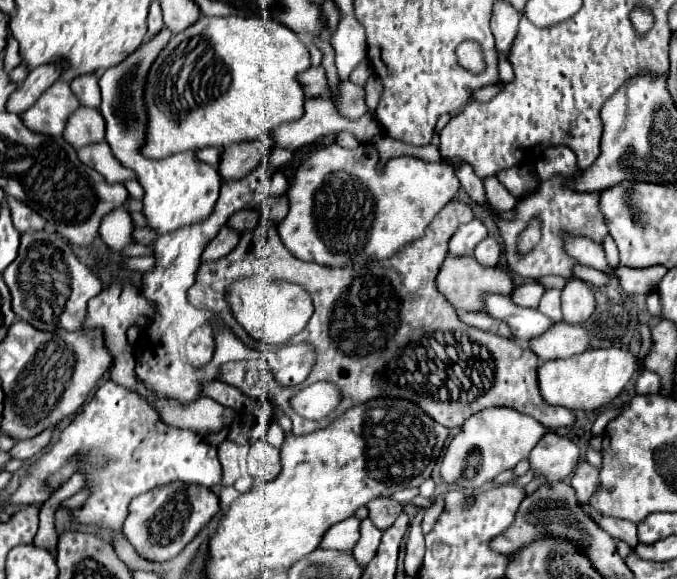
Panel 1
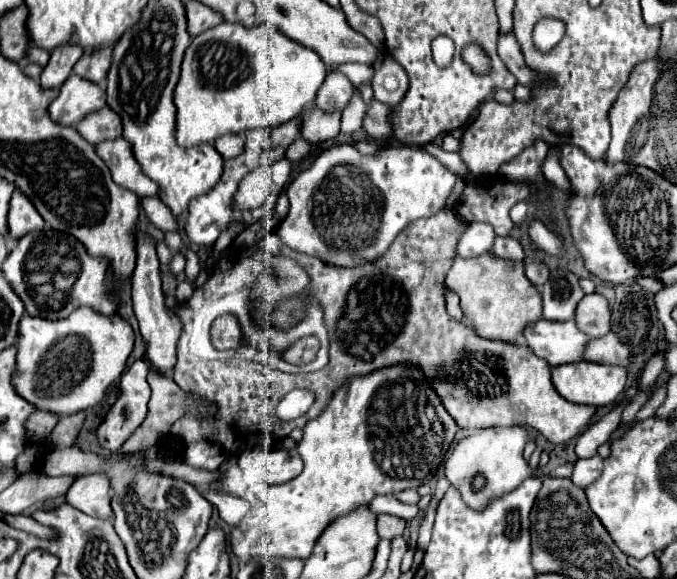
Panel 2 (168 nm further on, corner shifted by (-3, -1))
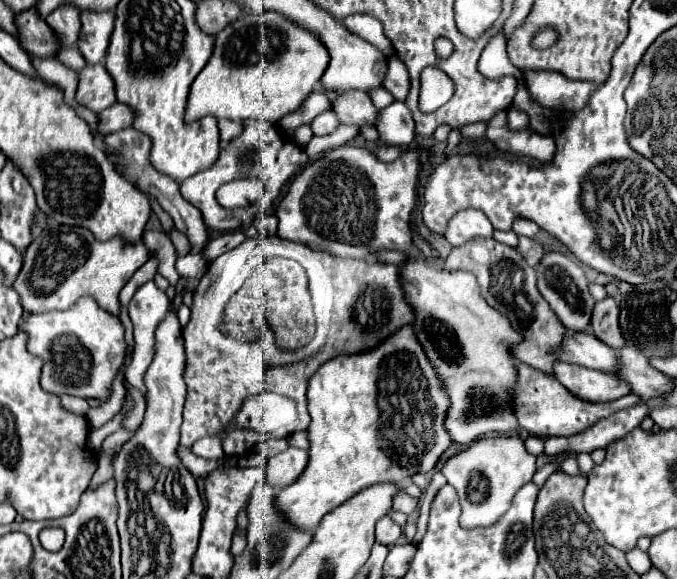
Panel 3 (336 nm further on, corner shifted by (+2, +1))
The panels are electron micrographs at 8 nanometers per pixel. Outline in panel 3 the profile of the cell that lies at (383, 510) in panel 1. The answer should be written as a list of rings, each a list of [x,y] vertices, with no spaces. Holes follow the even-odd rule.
[[[383,517],[381,521],[377,521],[377,529],[375,529],[375,541],[381,545],[393,545],[401,535],[401,527],[395,525],[389,517]]]

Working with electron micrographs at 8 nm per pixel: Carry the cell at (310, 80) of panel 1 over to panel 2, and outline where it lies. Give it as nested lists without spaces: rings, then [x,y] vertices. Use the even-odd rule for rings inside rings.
[[[330,71],[322,83],[322,87],[318,89],[316,95],[316,105],[322,109],[344,109],[350,95],[352,95],[352,83],[338,71]],[[334,99],[334,105],[332,105]]]

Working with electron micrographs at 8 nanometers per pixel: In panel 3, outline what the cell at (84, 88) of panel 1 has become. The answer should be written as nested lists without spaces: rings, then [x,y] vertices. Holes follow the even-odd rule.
[[[81,11],[81,33],[77,47],[89,63],[103,63],[113,31],[113,11]]]

